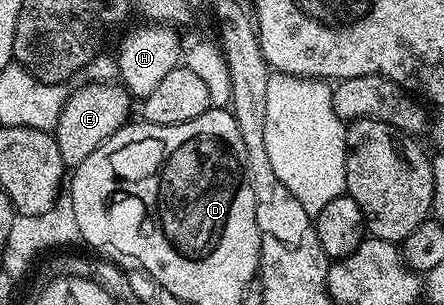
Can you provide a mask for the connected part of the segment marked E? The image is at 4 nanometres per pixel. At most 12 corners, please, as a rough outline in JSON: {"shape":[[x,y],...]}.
{"shape":[[121,84],[68,96],[54,136],[66,161],[97,149],[129,120]]}

